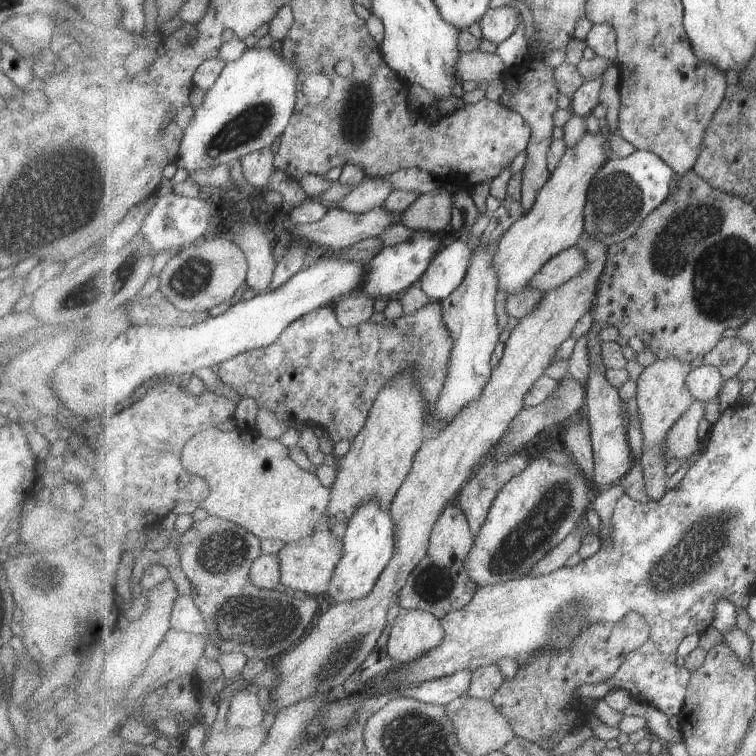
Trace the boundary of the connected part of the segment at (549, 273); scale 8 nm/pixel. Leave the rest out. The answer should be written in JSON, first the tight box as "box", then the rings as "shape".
{"box":[530,246,588,293],"shape":[[[575,246],[561,252],[549,264],[545,264],[531,280],[530,287],[549,293],[580,276],[587,268],[588,261],[584,250]]]}

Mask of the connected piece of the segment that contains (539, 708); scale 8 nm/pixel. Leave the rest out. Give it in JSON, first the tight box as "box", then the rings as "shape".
{"box":[491,612,650,749],"shape":[[[635,612],[621,621],[593,624],[569,649],[537,654],[513,679],[506,680],[491,702],[509,720],[516,736],[551,749],[565,734],[586,725],[592,713],[578,696],[578,689],[583,684],[597,685],[616,676],[631,652],[643,647],[650,637],[648,621]]]}

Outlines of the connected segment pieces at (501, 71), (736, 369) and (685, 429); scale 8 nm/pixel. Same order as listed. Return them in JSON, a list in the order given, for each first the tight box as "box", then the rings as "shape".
[{"box":[458,51,508,84],"shape":[[[479,51],[463,53],[458,59],[458,82],[466,81],[489,84],[502,79],[508,72],[505,62],[497,54]]]},{"box":[703,337,751,380],"shape":[[[738,337],[723,338],[716,348],[703,357],[704,365],[715,366],[725,380],[735,378],[751,359],[751,348]]]},{"box":[666,400,707,461],"shape":[[[695,400],[690,410],[674,425],[669,432],[666,448],[668,449],[666,461],[689,458],[699,450],[699,428],[705,418],[707,403]]]}]

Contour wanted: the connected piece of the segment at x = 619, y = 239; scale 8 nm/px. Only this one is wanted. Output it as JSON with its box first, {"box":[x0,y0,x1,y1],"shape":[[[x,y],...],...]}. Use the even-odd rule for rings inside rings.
{"box":[586,150,674,244],"shape":[[[635,150],[630,156],[614,156],[595,174],[586,206],[586,230],[588,236],[605,244],[623,243],[636,236],[647,216],[650,216],[669,198],[674,169],[661,157],[648,151]]]}

